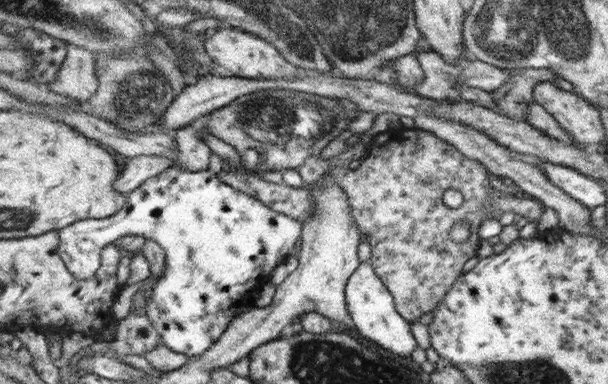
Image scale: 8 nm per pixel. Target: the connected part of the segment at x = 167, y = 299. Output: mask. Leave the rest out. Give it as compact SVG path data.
M176 164L174 167L168 168L168 170L162 172L162 174L150 177L144 184L142 184L142 186L140 186L140 188L132 191L129 194L129 201L127 202L127 205L113 217L89 218L88 220L82 220L72 226L62 229L61 253L64 262L67 263L68 268L73 272L76 278L91 280L95 278L97 272L102 268L104 263L102 257L103 250L112 243L116 243L121 238L130 236L131 234L139 234L147 239L151 238L152 240L159 242L167 252L167 267L165 268L165 275L156 282L154 289L147 292L147 314L151 318L152 323L158 327L158 330L163 336L164 342L168 347L178 353L186 353L188 356L192 357L207 353L208 350L210 350L223 337L223 334L227 332L229 326L234 322L236 317L242 316L250 309L256 307L255 304L253 304L253 300L249 298L249 295L252 294L252 292L262 292L264 287L270 284L274 270L280 266L280 263L282 263L284 258L289 256L288 254L292 252L292 248L296 248L298 238L303 238L304 227L305 223L302 221L299 221L297 218L292 218L287 214L282 214L278 210L274 210L260 197L252 196L251 194L240 190L239 187L234 187L231 183L224 182L218 174L211 172L209 169L202 172L185 171L182 170L182 167Z

